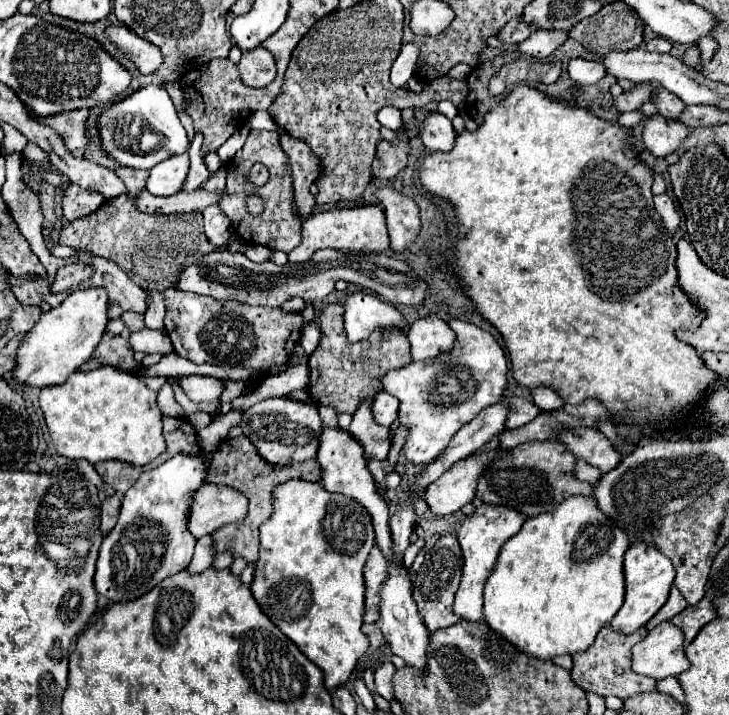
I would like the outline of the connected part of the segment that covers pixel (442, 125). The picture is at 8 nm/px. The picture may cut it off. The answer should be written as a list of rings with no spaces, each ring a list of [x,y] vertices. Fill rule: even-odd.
[[[431,113],[421,127],[421,139],[427,151],[451,151],[455,143],[455,129],[451,121],[441,113]]]

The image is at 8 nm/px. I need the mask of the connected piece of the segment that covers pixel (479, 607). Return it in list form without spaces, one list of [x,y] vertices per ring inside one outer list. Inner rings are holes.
[[[483,503],[481,507],[477,507],[473,515],[463,515],[459,519],[459,523],[455,525],[455,531],[457,531],[459,545],[463,549],[465,563],[463,563],[461,583],[455,593],[455,603],[453,603],[455,615],[463,617],[469,623],[477,623],[483,617],[485,579],[489,579],[489,573],[493,573],[501,547],[505,545],[507,539],[511,539],[521,529],[525,519],[527,517],[523,513],[517,513],[517,511],[513,511],[509,507],[501,507],[501,505],[489,505],[489,503]]]

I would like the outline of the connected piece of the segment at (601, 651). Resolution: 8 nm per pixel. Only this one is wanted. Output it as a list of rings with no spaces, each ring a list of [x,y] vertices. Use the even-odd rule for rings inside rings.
[[[605,625],[605,627],[597,633],[595,643],[593,643],[585,653],[573,655],[573,669],[571,669],[573,681],[575,681],[581,689],[591,691],[591,693],[597,693],[597,695],[601,695],[601,697],[615,695],[615,697],[619,697],[619,699],[627,699],[627,697],[637,695],[637,693],[653,691],[653,689],[657,687],[657,681],[653,681],[651,677],[633,673],[633,669],[629,669],[629,649],[631,649],[637,641],[641,641],[645,635],[647,635],[647,627],[641,627],[641,629],[637,629],[637,631],[631,633],[631,635],[623,635],[623,633],[613,631],[609,625]],[[615,667],[621,667],[621,669],[623,669],[623,675],[615,675]]]

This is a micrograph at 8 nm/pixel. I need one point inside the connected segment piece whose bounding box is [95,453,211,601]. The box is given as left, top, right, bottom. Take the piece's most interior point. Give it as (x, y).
(150, 542)

